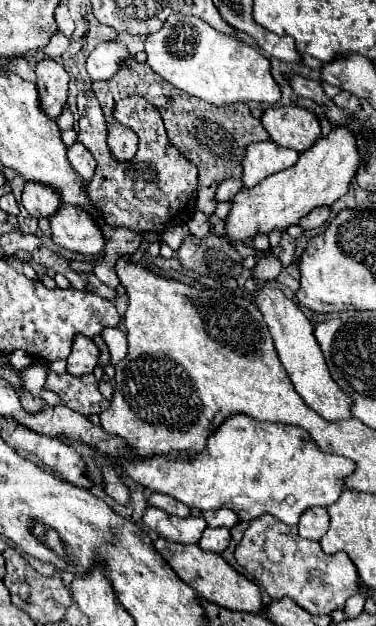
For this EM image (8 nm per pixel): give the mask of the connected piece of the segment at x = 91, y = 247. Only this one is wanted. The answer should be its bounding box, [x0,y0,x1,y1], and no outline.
[50,206,104,254]

